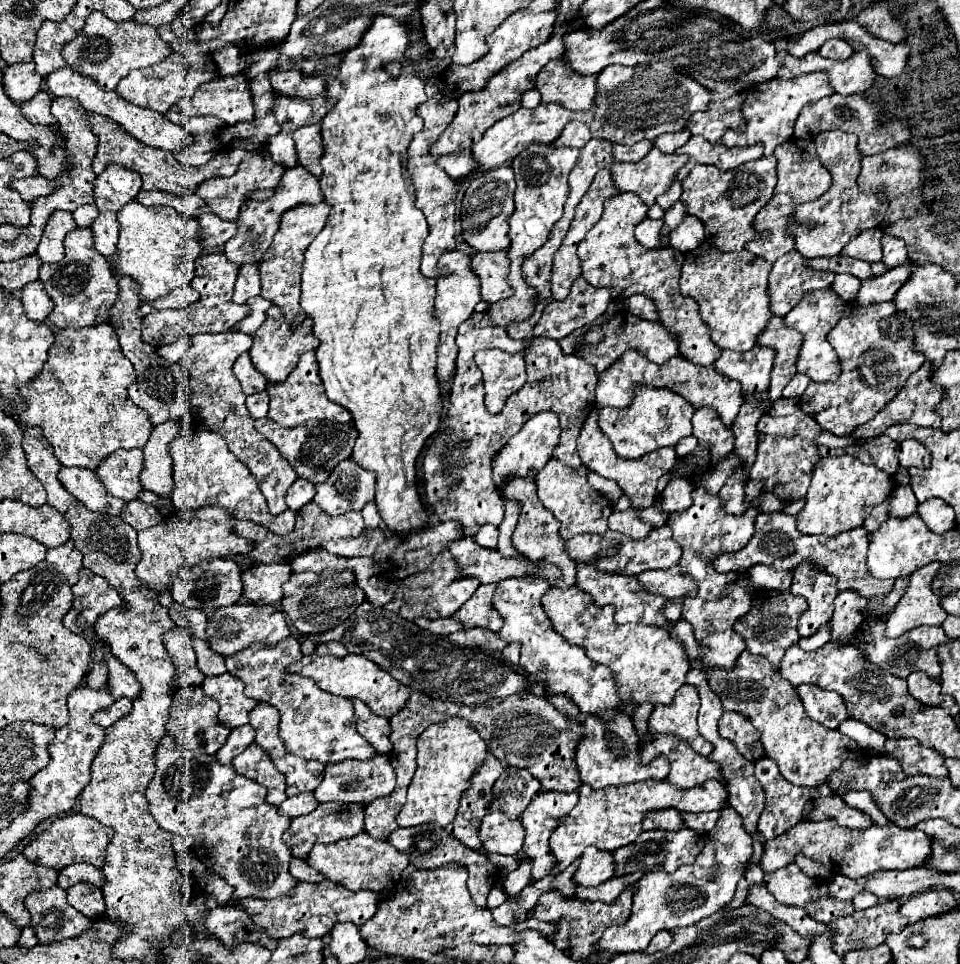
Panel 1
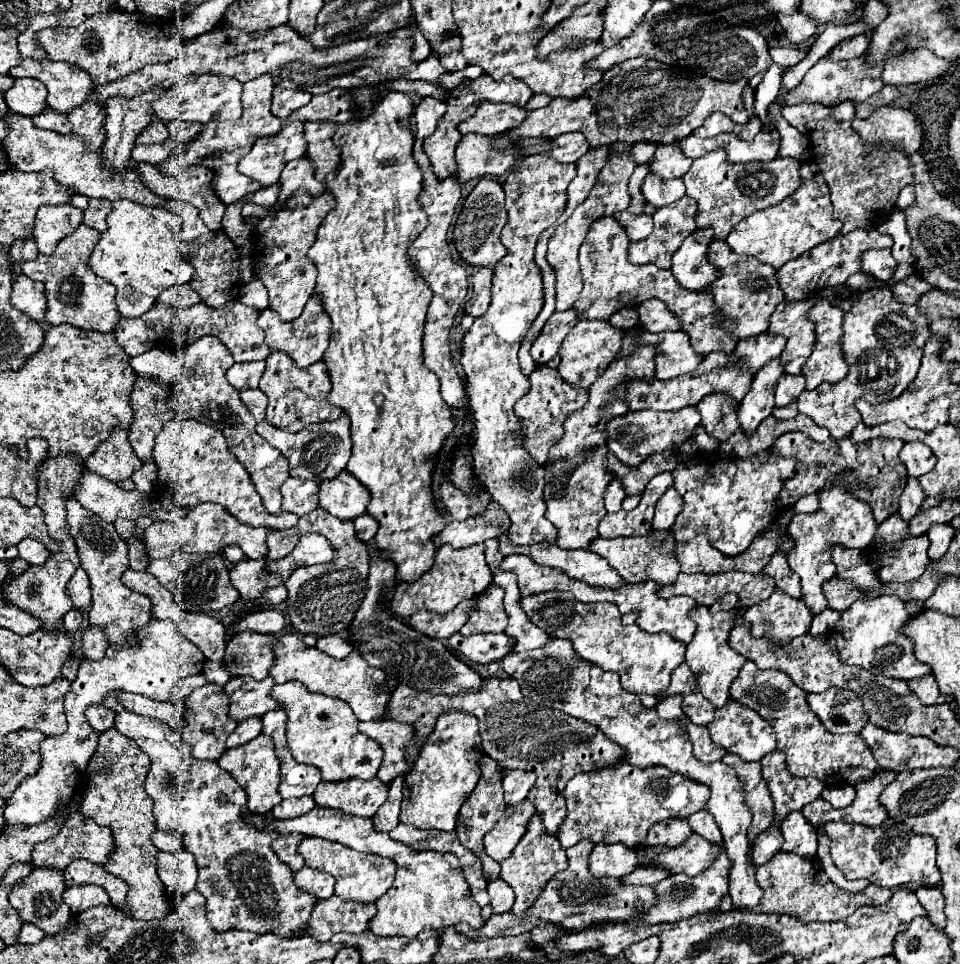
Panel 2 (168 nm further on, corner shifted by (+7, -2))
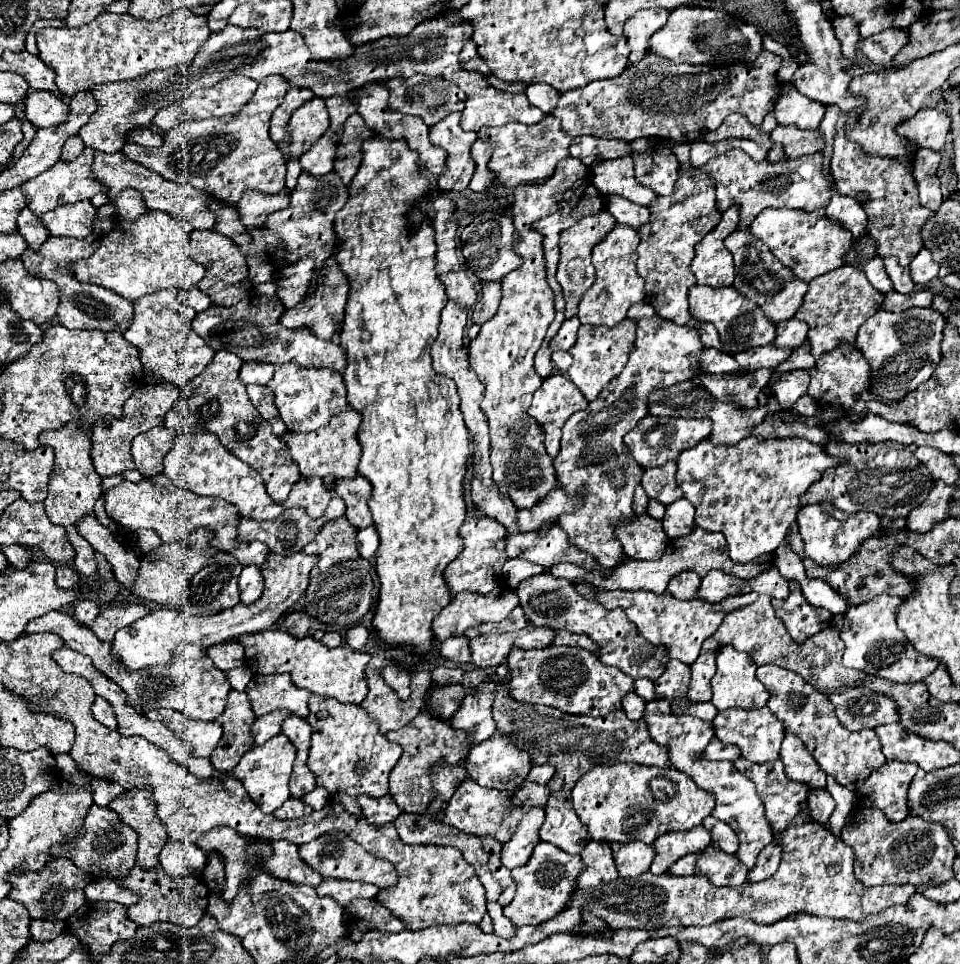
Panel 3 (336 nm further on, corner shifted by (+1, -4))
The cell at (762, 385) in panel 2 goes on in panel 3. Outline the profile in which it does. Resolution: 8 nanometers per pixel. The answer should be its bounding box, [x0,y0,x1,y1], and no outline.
[772,343,816,377]

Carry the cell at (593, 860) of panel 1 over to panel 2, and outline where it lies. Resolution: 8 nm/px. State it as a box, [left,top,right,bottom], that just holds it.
[590,843,638,877]

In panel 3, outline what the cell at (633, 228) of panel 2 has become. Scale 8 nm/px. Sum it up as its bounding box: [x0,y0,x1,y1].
[606,195,650,229]

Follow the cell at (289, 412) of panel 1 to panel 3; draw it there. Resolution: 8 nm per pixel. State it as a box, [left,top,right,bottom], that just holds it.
[268,363,348,431]

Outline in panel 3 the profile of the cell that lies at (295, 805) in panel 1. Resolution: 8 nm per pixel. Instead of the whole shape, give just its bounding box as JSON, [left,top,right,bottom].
[274,799,312,819]

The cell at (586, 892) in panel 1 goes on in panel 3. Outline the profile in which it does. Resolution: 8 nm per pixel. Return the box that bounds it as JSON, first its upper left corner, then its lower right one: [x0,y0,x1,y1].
[668,853,698,875]

